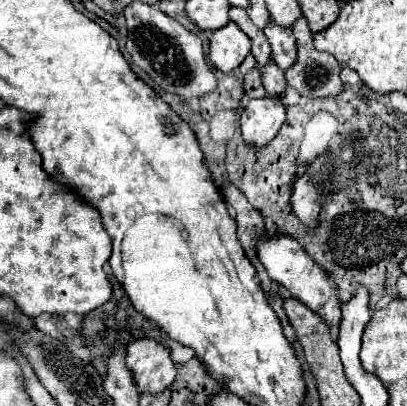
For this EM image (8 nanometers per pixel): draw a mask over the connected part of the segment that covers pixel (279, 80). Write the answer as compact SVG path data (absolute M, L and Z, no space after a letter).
M271 61L267 71L261 75L263 79L263 87L267 89L269 95L283 95L287 89L287 81L285 81L285 73L279 71L279 67L275 67L275 63Z

